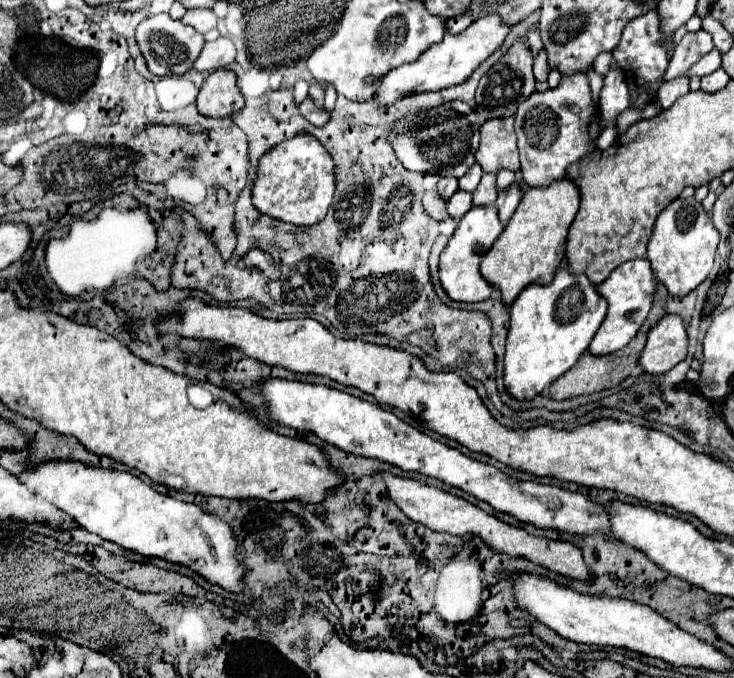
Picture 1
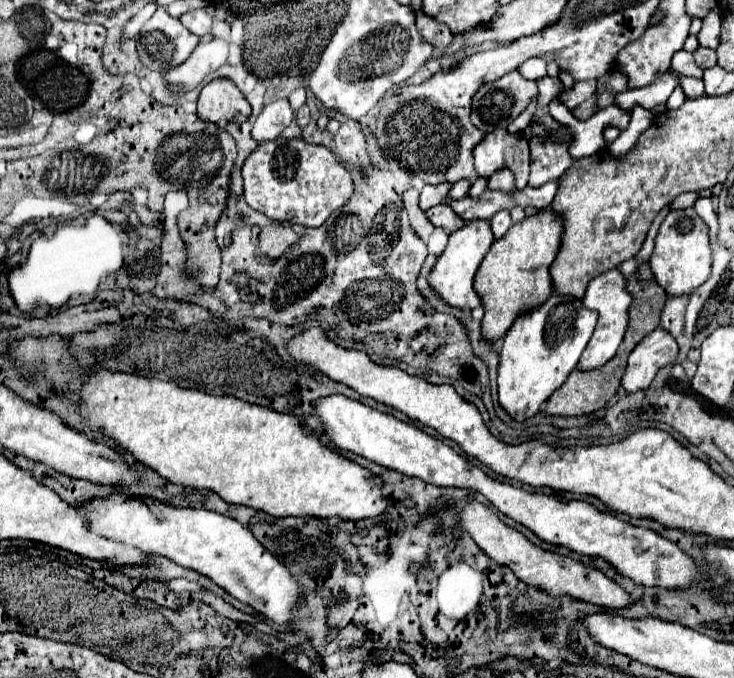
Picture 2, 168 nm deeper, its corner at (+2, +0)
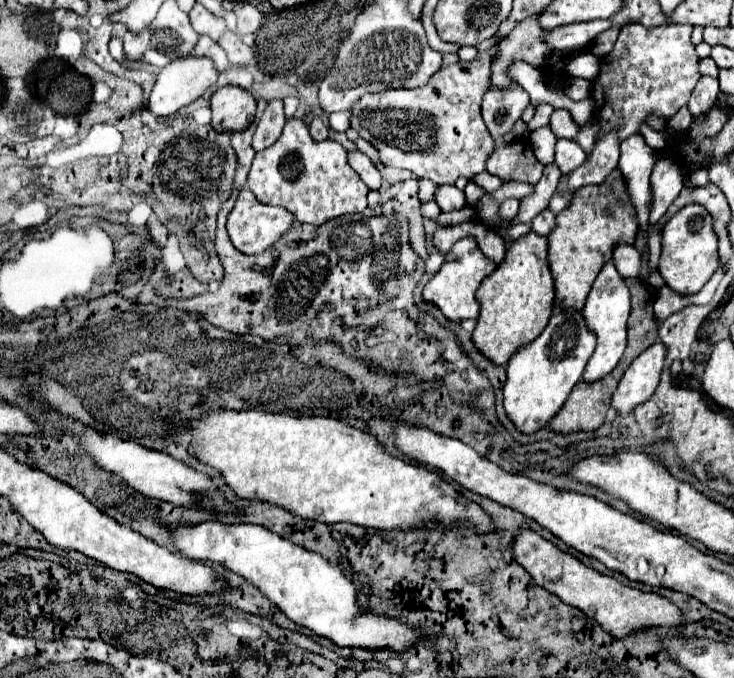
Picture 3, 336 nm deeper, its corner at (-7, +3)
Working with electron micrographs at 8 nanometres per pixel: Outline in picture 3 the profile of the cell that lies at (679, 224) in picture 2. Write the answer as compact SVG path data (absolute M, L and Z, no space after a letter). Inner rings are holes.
M700 204L684 206L662 228L662 256L658 266L660 276L680 296L692 296L702 290L702 286L716 272L718 264L718 238L712 230L708 210Z

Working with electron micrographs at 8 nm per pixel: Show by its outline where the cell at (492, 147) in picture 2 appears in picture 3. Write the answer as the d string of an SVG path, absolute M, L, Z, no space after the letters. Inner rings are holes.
M516 140L506 146L498 146L488 162L486 170L498 176L502 182L528 182L536 184L544 172L544 166L536 160L528 142Z

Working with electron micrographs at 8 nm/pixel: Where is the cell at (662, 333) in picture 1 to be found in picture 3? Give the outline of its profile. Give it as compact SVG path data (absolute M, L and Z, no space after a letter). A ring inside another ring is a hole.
M656 342L648 350L644 350L624 372L610 402L610 406L620 416L630 414L638 404L644 404L646 400L652 398L660 380L664 356L666 356L664 344Z

